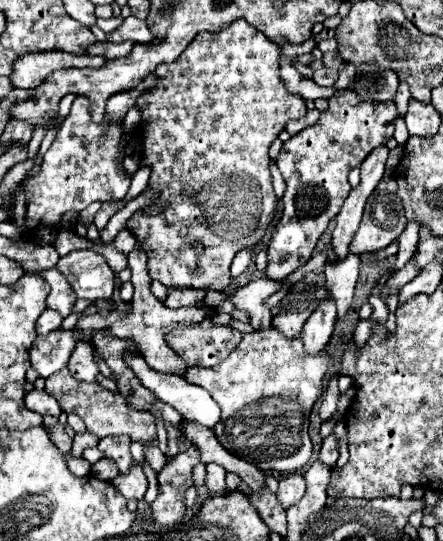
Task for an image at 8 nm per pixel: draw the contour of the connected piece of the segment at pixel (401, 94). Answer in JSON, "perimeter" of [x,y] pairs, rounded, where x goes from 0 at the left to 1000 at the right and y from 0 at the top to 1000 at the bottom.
{"perimeter":[[[903,152],[903,163],[898,163],[898,170],[894,170],[898,177],[894,177],[894,192],[898,192],[898,200],[903,200],[903,211],[912,214],[916,211],[916,200],[921,200],[921,189],[926,189],[926,166],[921,166],[921,155],[912,155],[912,152]]]}

